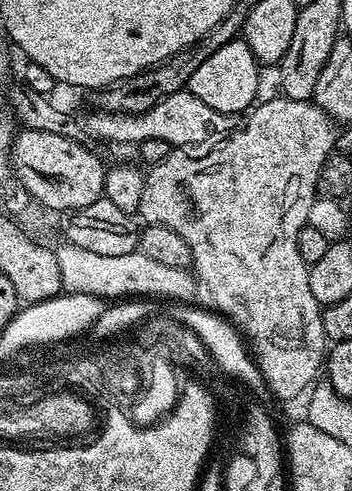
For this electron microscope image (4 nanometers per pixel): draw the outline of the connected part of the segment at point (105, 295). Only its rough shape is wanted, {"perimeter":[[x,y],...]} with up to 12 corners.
{"perimeter":[[55,250],[63,290],[102,300],[176,298],[197,290],[190,269],[138,252]]}

